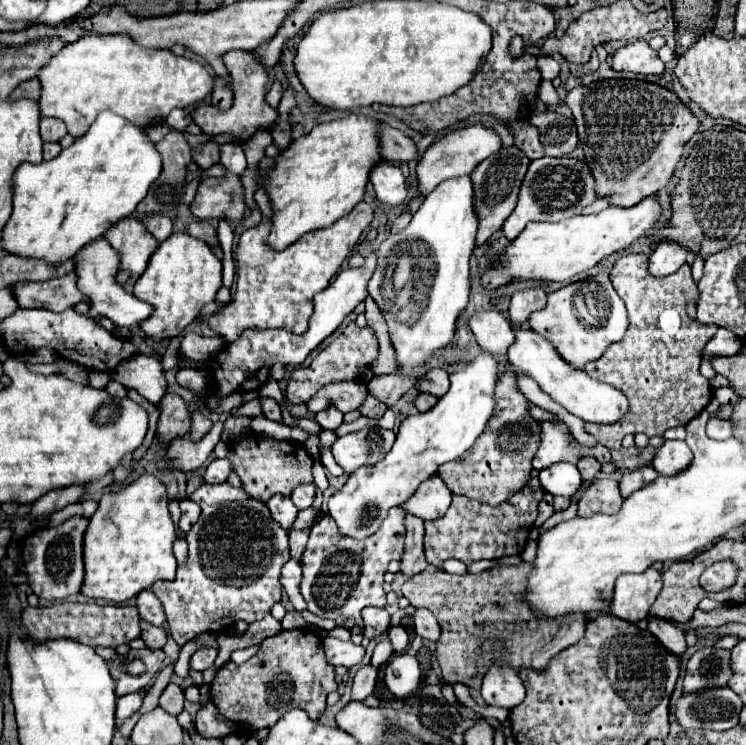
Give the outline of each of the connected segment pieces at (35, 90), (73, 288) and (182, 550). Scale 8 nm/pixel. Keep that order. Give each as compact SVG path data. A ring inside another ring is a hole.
M26 80L22 82L12 94L8 100L18 100L18 98L28 98L28 100L38 100L40 96L40 84L38 80Z
M74 272L46 282L20 282L12 286L12 292L18 302L18 308L46 308L52 312L62 312L82 300L90 302L78 290Z
M178 532L178 534L176 534L176 540L174 540L174 556L176 556L178 564L184 564L186 552L188 552L188 544L186 544L186 540L184 540L184 534Z

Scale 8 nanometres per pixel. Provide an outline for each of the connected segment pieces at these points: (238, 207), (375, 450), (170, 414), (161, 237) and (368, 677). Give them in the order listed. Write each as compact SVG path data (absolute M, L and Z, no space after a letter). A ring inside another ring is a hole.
M230 174L228 178L204 178L198 184L190 210L198 220L212 220L212 218L226 218L230 222L242 220L244 200L238 176ZM234 192L236 198L232 200Z
M366 426L358 432L350 432L338 438L332 446L334 460L344 468L346 474L360 466L376 464L392 448L396 434L378 426Z
M166 394L160 402L160 420L158 420L158 438L168 444L174 438L182 438L190 432L192 420L184 400L176 394Z
M146 216L142 222L158 242L164 242L172 234L172 220L168 216Z
M364 666L356 672L354 676L354 684L352 684L352 692L350 692L350 700L364 700L366 696L370 696L374 692L376 686L376 678L378 672L372 666Z

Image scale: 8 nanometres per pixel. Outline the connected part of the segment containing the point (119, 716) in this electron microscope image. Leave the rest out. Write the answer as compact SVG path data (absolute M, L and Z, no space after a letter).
M138 692L120 696L118 702L116 702L116 720L118 720L118 722L124 722L124 720L126 720L128 716L132 716L140 706L142 706L142 696L140 696Z

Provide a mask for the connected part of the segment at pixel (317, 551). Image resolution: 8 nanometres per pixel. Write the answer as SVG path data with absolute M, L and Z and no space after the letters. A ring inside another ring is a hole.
M392 508L380 530L364 540L342 536L328 514L320 518L320 522L310 530L310 540L300 558L300 592L308 602L308 610L312 614L328 620L346 616L350 622L356 622L364 606L386 606L386 594L382 590L382 584L384 574L388 572L388 564L392 560L400 560L404 552L404 516L404 508Z

